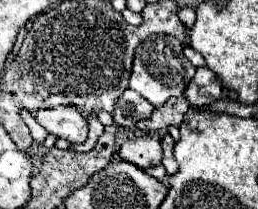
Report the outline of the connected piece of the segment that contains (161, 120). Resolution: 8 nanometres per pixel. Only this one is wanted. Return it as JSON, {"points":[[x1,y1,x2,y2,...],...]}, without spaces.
{"points":[[183,95,177,97,177,99,171,97,163,107,155,109,149,119,139,121,137,129,157,131,157,129,163,129,163,127,169,127,169,125,179,125,183,121,183,115,187,113,187,109,189,109,189,103]]}

